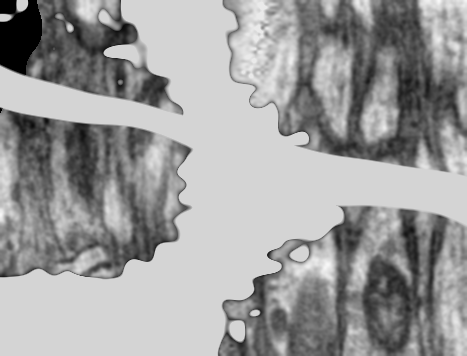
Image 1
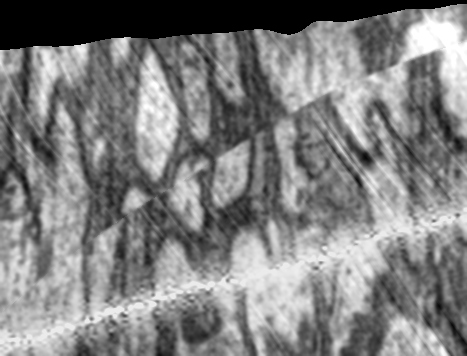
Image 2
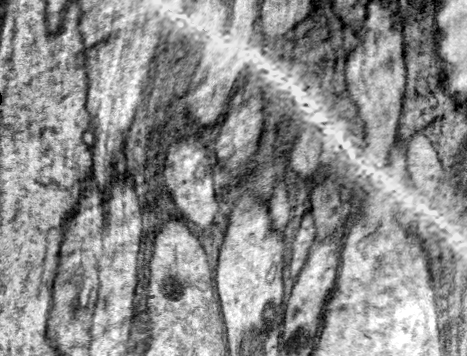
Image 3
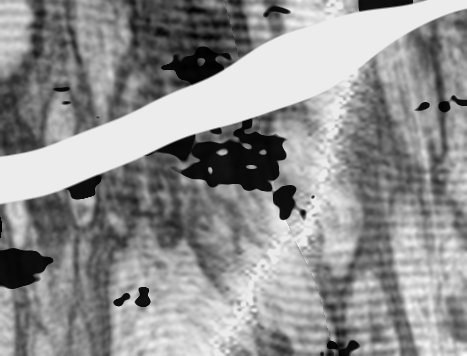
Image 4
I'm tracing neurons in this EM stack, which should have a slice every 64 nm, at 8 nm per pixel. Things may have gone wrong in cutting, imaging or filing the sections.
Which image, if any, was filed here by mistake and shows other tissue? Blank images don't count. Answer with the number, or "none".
none

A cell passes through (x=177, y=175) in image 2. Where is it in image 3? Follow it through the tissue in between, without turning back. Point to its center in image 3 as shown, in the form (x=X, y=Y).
(x=239, y=140)

